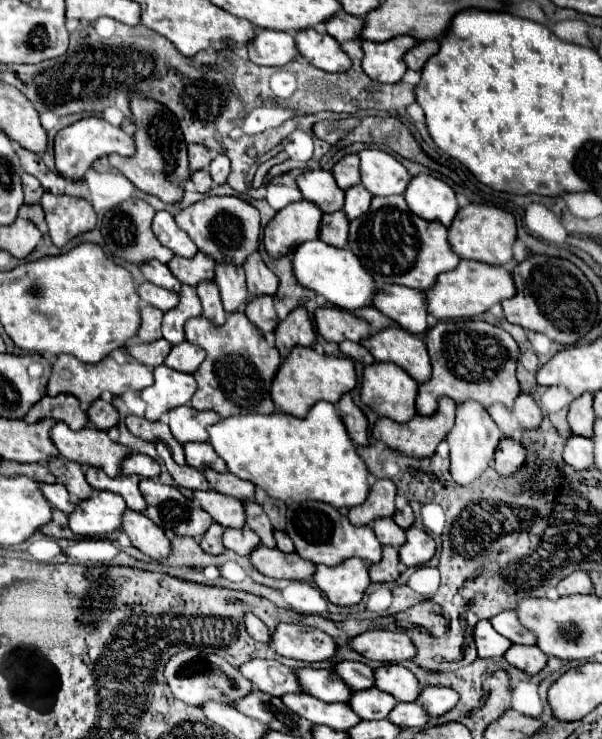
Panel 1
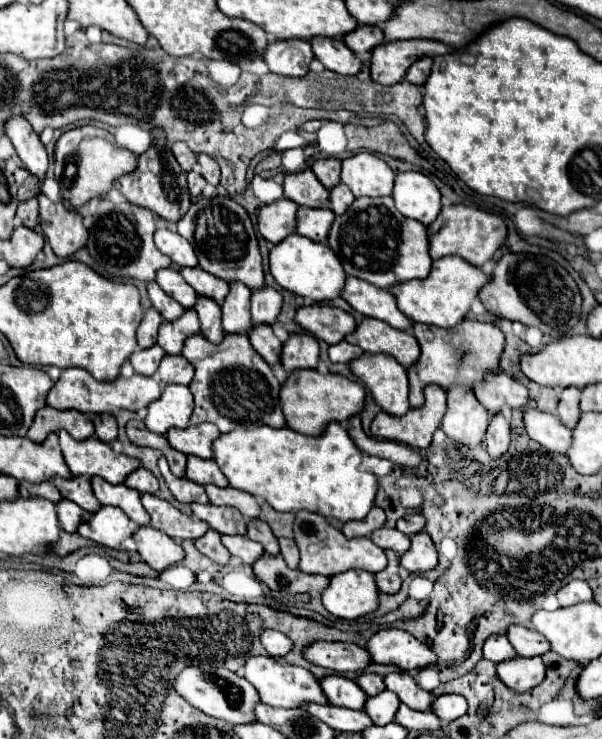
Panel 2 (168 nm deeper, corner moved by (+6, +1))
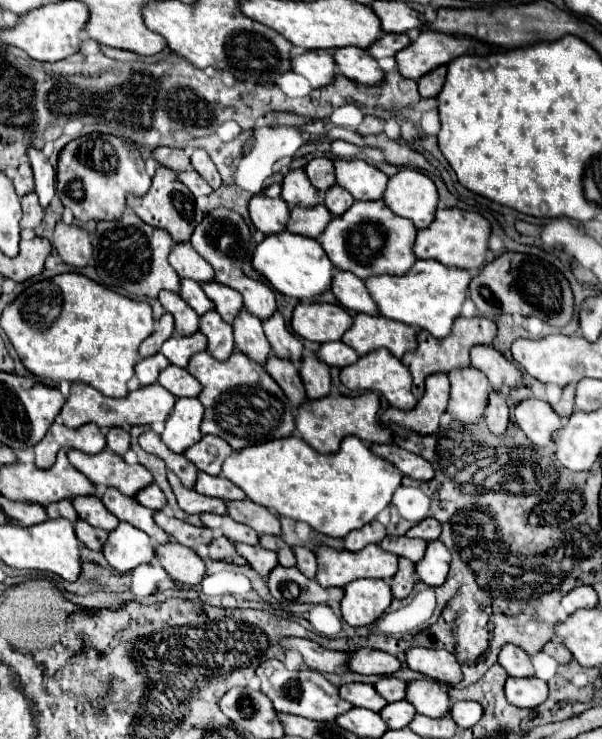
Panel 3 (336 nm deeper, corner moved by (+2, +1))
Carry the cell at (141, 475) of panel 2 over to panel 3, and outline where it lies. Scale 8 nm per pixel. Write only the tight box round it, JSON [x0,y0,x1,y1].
[136,485,166,511]

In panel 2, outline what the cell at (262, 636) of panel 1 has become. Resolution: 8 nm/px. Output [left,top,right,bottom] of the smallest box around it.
[260,629,292,657]

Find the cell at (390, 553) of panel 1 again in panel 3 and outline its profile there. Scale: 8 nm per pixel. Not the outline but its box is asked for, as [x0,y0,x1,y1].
[390,559,416,599]

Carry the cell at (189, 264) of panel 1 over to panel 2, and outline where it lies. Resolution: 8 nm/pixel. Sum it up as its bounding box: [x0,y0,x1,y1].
[178,267,228,305]

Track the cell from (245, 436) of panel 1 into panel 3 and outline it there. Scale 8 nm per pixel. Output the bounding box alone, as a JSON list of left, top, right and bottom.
[222,437,402,537]

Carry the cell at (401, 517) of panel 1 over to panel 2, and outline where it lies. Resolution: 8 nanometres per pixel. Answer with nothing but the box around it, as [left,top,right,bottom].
[396,513,424,535]

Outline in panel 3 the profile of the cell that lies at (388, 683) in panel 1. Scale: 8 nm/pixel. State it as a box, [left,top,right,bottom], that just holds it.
[406,681,450,717]

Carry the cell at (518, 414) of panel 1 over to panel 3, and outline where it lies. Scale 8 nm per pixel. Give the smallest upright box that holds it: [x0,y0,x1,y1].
[470,345,522,391]

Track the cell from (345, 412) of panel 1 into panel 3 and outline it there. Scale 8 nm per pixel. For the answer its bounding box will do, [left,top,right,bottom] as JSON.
[372,445,434,481]

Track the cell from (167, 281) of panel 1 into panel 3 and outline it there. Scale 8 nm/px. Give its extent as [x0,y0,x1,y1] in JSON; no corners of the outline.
[180,279,214,315]

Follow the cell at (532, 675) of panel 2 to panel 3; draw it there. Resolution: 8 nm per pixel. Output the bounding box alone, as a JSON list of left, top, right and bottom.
[506,677,548,707]

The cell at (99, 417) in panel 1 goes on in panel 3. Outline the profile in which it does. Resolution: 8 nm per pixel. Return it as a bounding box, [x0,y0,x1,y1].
[106,427,130,455]

